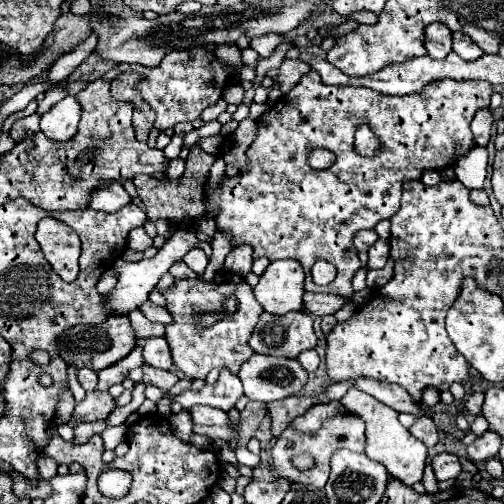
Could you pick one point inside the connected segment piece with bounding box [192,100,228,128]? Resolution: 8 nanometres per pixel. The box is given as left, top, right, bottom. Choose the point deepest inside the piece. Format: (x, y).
(213, 112)

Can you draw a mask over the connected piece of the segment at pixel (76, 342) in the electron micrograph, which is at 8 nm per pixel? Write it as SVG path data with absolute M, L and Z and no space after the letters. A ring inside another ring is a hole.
M112 316L104 324L98 324L98 326L80 324L80 326L72 326L68 332L62 332L62 336L58 336L58 352L66 360L68 366L92 368L94 372L100 372L100 370L116 364L124 356L128 356L130 350L136 346L136 342L138 340L134 336L128 316Z

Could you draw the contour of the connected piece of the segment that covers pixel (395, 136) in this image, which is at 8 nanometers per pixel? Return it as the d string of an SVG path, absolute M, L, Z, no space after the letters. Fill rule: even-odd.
M308 72L300 78L300 82L288 92L284 94L282 98L278 98L270 110L262 116L262 120L258 120L258 134L256 134L256 140L254 140L254 162L248 162L248 168L230 178L230 176L224 176L222 182L216 186L216 188L210 188L208 184L204 184L204 204L206 204L206 212L216 212L216 226L218 230L222 232L228 232L232 236L232 248L240 246L240 244L248 244L252 246L252 256L254 258L268 258L268 260L278 260L278 258L294 258L298 260L302 266L304 266L304 272L306 272L306 290L308 292L330 292L330 294L338 294L338 296L344 296L344 298L352 298L354 296L354 290L352 290L352 278L354 274L362 268L360 260L358 260L358 252L352 244L352 236L358 232L358 230L364 230L364 228L374 228L380 220L386 220L390 218L392 214L398 212L400 208L400 192L402 192L402 184L404 180L418 180L422 176L422 172L426 170L444 170L444 168L452 168L456 164L456 160L464 154L468 154L472 150L472 146L476 146L476 142L472 140L472 130L470 130L470 122L476 114L476 110L480 108L488 108L490 106L490 96L492 96L492 84L488 82L456 82L456 80L438 80L438 82L432 82L424 88L424 92L414 92L414 94L406 94L406 96L386 96L386 94L380 94L380 92L374 92L374 90L368 90L368 88L354 88L354 86L326 86L320 76L316 76L316 72ZM362 122L368 122L368 126L372 128L372 132L382 140L382 152L374 158L362 158L354 152L354 132L356 132L356 126L362 124ZM316 148L328 148L330 152L336 154L336 162L326 168L326 170L314 170L308 166L308 156L312 150ZM316 258L322 258L330 264L336 266L338 274L334 278L332 284L328 286L316 286L312 282L312 274L310 274L310 268L312 264L316 262Z

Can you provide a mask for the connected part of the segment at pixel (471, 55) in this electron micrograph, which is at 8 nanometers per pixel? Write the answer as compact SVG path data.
M452 32L454 36L454 52L464 60L478 60L484 52L464 34L464 32Z

